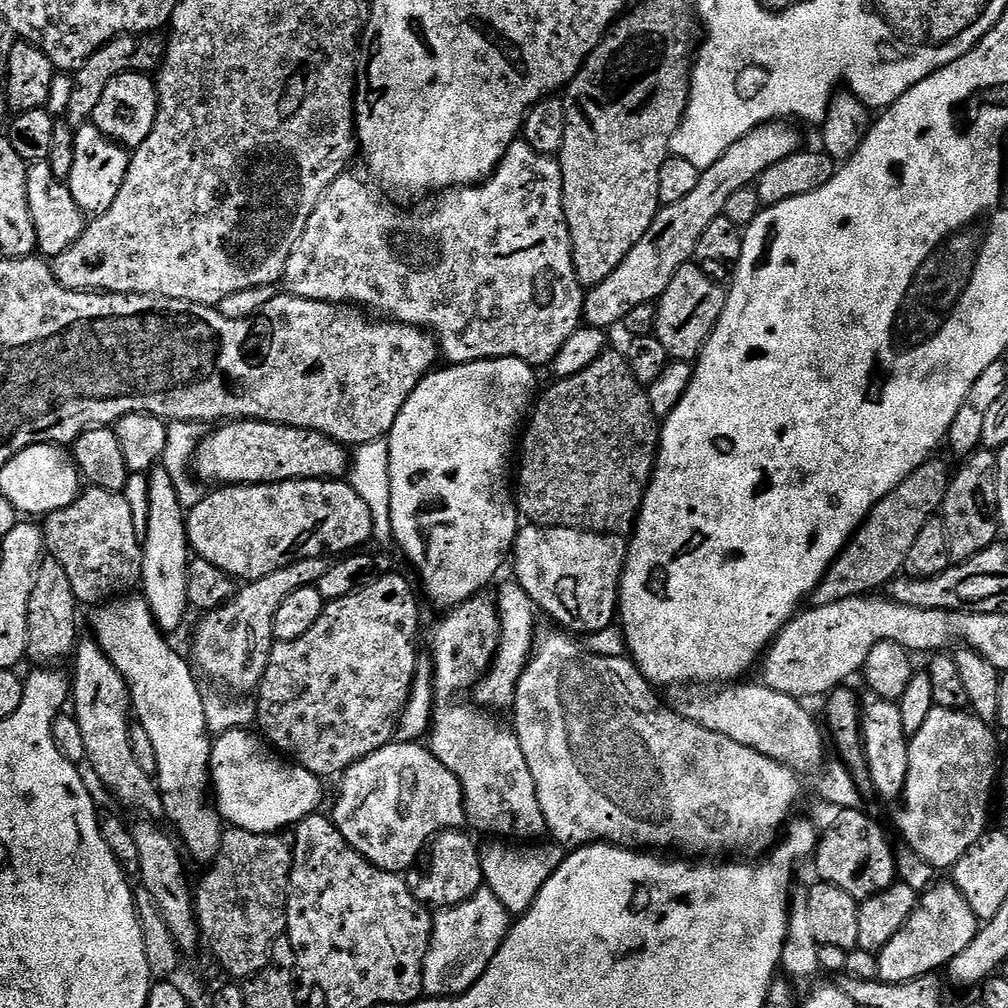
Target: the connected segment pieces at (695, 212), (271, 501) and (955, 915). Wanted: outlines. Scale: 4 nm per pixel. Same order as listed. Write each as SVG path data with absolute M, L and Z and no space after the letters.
M771 120L768 124L759 124L750 134L738 138L714 166L703 169L698 187L682 202L674 202L661 207L656 213L654 222L642 238L638 238L638 246L626 254L626 258L610 274L610 278L601 284L591 285L584 297L583 323L589 328L611 329L611 324L619 325L634 310L634 306L651 304L659 301L660 295L670 286L670 278L678 274L684 264L695 257L698 238L702 238L706 226L714 222L714 218L724 215L724 207L737 190L755 185L760 175L770 166L790 158L801 151L800 132L795 123L787 120Z
M340 478L220 486L199 500L186 519L189 549L240 582L266 578L296 560L355 553L374 536L370 506Z
M937 882L916 901L916 909L906 918L902 930L880 949L876 961L880 979L887 984L910 982L919 976L931 976L947 969L948 963L980 933L982 922L970 910L970 902L951 882Z

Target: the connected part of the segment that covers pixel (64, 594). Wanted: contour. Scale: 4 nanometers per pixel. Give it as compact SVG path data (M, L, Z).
M51 558L40 561L34 590L30 590L30 606L28 607L28 655L36 666L52 666L55 660L64 660L73 655L78 643L76 636L76 608L78 601L74 594L74 586L70 586L70 577L60 563Z

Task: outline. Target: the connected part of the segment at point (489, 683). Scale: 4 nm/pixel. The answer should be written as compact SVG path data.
M509 582L502 585L500 593L495 593L494 599L496 608L500 611L500 645L491 668L480 677L480 682L474 689L475 703L485 710L511 709L515 705L516 687L526 670L529 658L532 657L534 641L538 635L538 609L520 584Z

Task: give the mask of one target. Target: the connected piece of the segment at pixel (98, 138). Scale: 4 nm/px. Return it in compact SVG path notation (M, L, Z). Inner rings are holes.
M91 122L75 129L75 134L74 167L66 183L85 217L95 218L106 214L106 210L114 206L114 198L118 198L118 190L122 190L122 182L126 182L126 170L132 158L129 149L116 144Z

